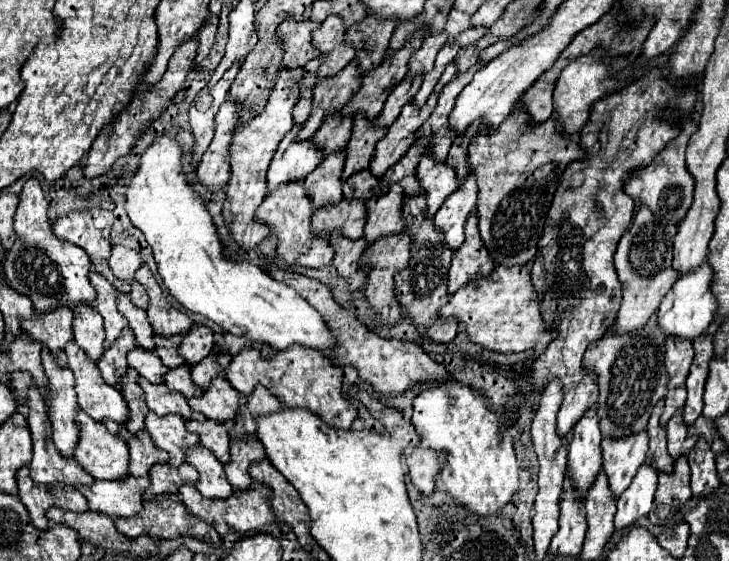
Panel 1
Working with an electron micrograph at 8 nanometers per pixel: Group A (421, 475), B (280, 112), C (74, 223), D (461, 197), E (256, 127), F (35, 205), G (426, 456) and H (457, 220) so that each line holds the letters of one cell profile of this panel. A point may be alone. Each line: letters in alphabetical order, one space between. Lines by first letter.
A G
B E
C
D H
F

